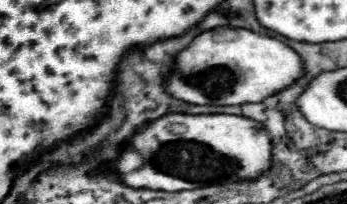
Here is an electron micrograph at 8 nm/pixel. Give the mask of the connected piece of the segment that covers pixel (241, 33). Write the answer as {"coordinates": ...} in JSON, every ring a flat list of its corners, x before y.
{"coordinates":[[215,28,199,34,179,52,167,92,189,104,241,106,263,102,265,98,289,88,305,74,301,56,285,42,245,28]]}

